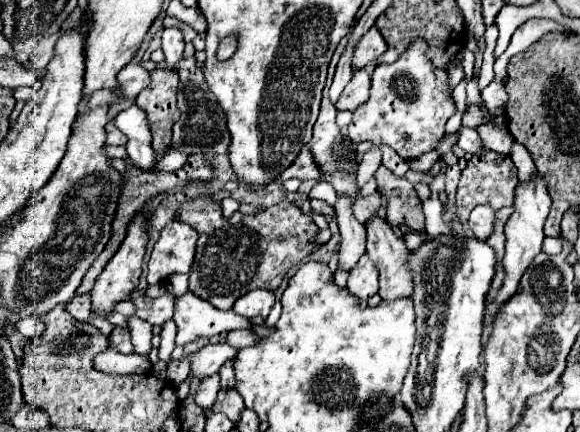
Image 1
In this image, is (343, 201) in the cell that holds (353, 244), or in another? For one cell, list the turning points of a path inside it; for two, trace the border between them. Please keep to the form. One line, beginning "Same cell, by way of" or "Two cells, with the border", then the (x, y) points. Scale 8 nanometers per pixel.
Same cell, by way of (352, 243)

